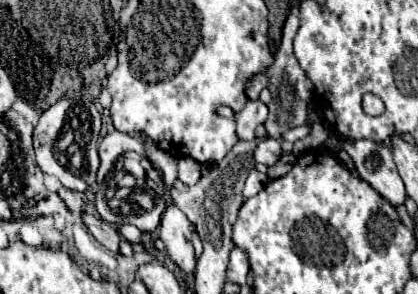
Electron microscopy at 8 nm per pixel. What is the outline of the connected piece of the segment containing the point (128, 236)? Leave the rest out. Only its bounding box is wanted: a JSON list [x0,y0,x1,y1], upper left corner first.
[118,225,142,245]

